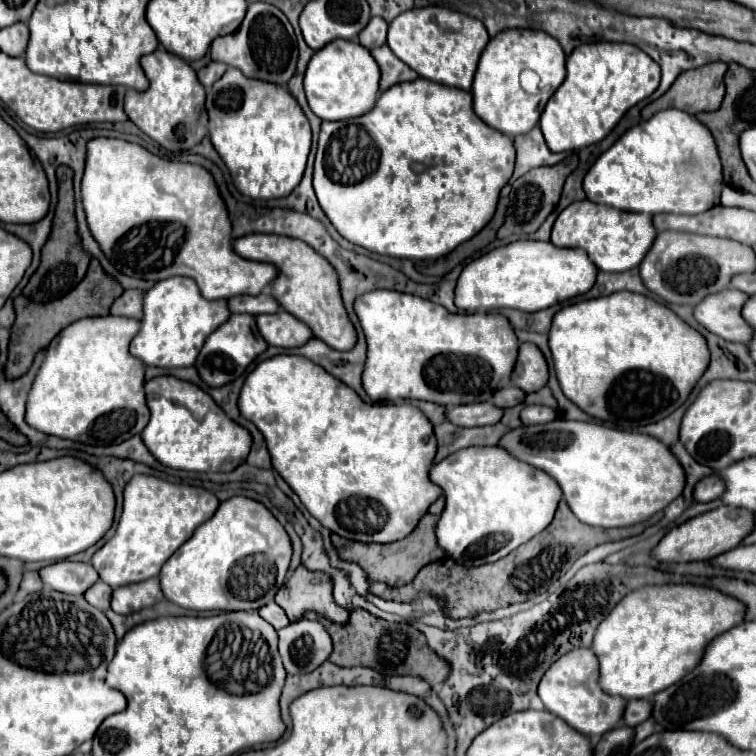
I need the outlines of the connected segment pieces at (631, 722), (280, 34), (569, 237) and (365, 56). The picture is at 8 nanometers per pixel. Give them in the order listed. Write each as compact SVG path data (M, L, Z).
M628 701L622 723L628 727L636 727L638 723L646 721L650 717L650 701Z
M250 3L240 29L236 29L236 33L228 37L216 39L210 47L210 55L212 61L220 61L226 63L228 67L236 67L250 79L284 87L296 73L298 43L290 21L278 7L270 3Z
M588 199L568 205L552 227L552 243L556 247L580 247L588 253L592 263L600 271L620 273L640 265L648 249L652 247L656 229L652 217L646 213L626 213L606 205L592 203Z
M332 41L324 49L316 51L308 63L304 75L304 91L310 109L322 121L342 121L368 113L376 103L380 69L360 43L352 41Z

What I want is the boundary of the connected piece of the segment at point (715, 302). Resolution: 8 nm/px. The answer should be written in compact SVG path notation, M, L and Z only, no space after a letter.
M722 289L720 293L704 297L704 301L694 307L694 319L722 339L748 343L752 329L740 315L746 299L748 295L738 289Z

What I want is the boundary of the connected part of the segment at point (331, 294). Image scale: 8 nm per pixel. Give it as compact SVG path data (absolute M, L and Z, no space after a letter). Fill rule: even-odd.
M252 233L244 235L234 241L234 251L250 261L262 261L272 263L278 269L278 277L272 281L270 295L278 301L278 305L306 323L314 337L322 339L328 347L336 351L348 351L356 343L356 331L344 311L344 305L340 301L340 287L336 285L336 271L324 257L318 257L318 253L306 245L304 241L282 237L282 235L264 235L264 233Z

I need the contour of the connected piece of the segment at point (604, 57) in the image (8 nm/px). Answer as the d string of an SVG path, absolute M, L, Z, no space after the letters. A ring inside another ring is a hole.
M586 43L566 59L566 79L550 97L540 117L546 145L554 153L582 149L602 141L622 115L650 97L660 85L660 67L642 49L630 43Z

